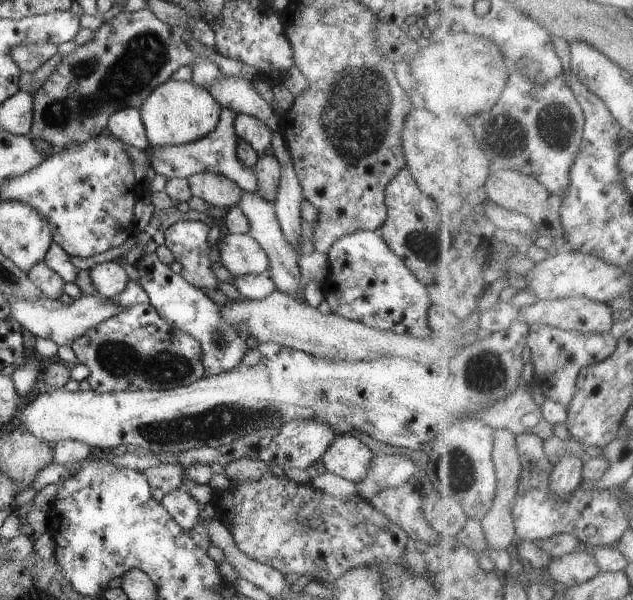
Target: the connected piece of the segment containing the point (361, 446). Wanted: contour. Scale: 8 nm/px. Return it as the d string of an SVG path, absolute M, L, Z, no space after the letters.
M336 435L321 460L329 473L340 476L346 482L359 482L365 478L373 456L373 452L359 438L353 435Z

